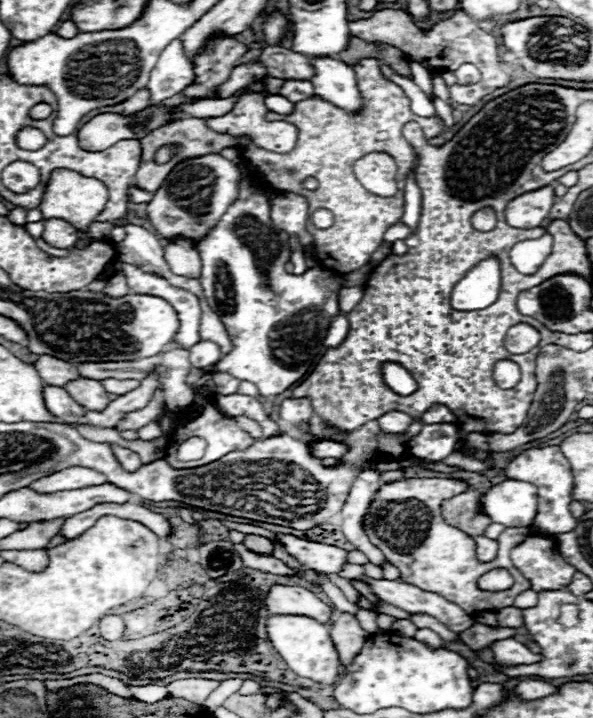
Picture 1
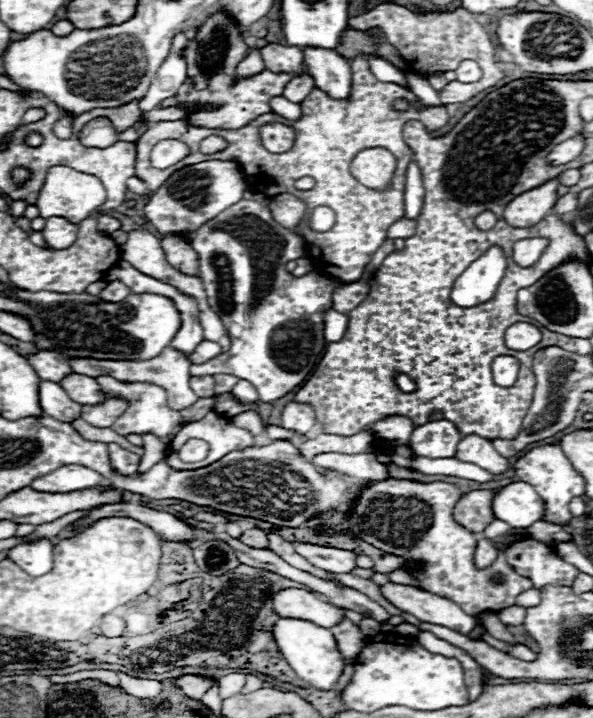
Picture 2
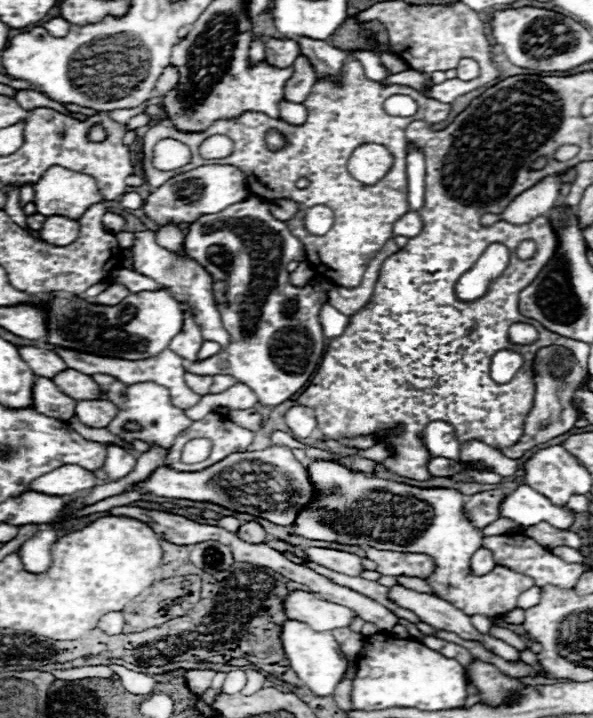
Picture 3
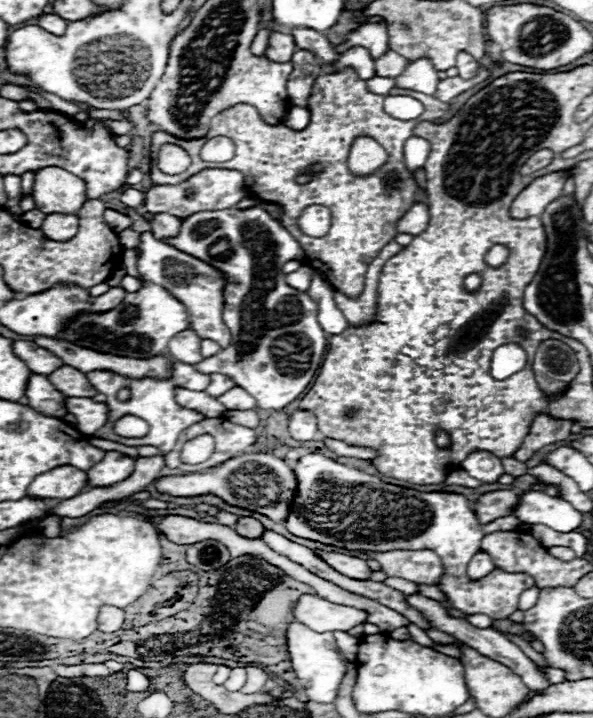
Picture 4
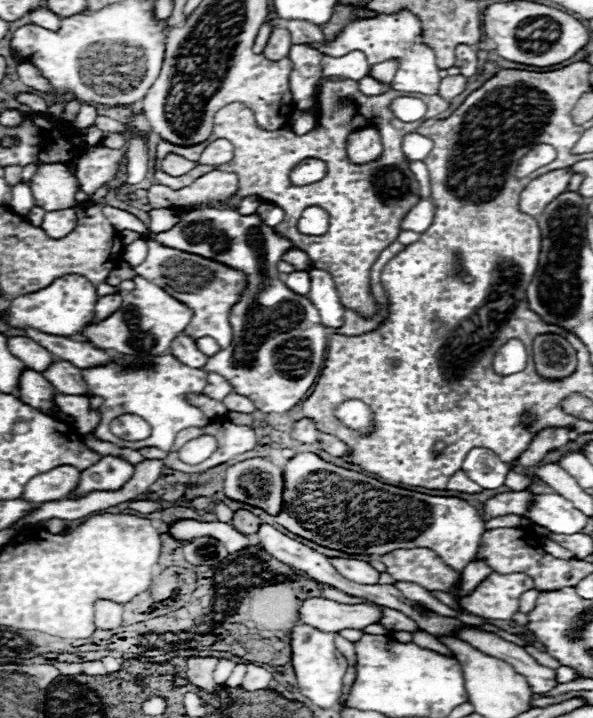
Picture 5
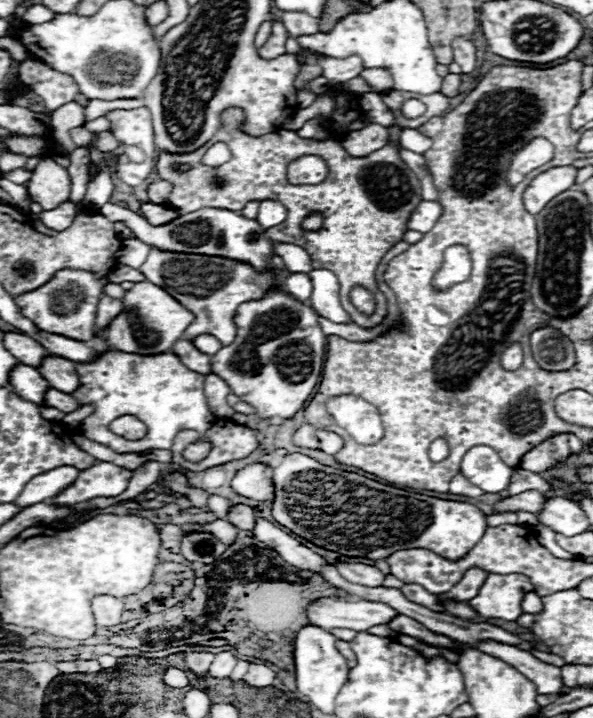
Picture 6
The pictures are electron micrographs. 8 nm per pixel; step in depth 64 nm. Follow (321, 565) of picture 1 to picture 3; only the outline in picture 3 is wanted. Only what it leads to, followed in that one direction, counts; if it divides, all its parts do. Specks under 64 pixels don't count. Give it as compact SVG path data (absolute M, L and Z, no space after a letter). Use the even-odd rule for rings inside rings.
M306 548L304 550L308 558L316 564L322 564L334 572L348 574L348 576L360 576L364 572L362 558L356 554L340 552L340 550L330 550L330 548Z

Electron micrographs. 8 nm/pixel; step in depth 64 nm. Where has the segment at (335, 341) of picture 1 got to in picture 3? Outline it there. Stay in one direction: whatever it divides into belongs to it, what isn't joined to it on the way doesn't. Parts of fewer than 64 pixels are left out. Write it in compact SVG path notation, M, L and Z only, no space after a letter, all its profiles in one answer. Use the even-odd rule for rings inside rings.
M326 302L324 308L320 308L320 324L322 324L326 338L336 338L346 330L348 316L344 316L336 308L332 308L330 302Z

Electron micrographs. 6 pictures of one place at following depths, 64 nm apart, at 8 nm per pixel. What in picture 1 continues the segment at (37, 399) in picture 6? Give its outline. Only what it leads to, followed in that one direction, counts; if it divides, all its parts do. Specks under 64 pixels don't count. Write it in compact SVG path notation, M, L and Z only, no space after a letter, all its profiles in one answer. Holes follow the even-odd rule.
M44 386L44 404L46 404L46 408L52 416L56 416L56 418L60 418L62 422L68 422L68 424L80 422L80 418L86 412L84 406L74 402L64 388Z

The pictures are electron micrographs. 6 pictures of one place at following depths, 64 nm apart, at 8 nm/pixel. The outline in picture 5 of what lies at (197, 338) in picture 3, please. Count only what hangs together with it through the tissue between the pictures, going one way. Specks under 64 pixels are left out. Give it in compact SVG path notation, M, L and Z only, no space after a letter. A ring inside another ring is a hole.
M180 334L176 340L172 340L172 348L170 348L170 354L176 356L182 364L190 366L190 368L204 368L208 356L204 356L198 348L196 348L196 342L190 338L190 336L184 336Z

